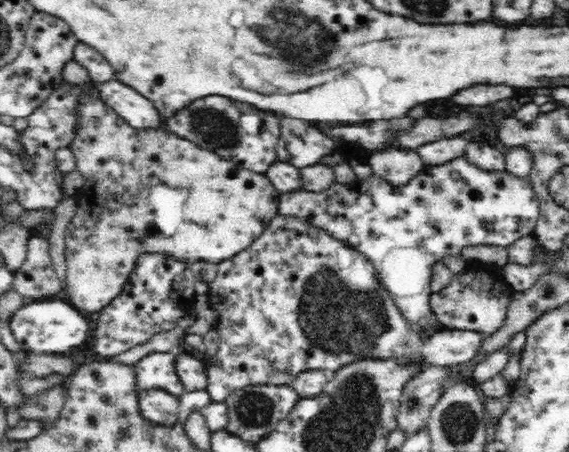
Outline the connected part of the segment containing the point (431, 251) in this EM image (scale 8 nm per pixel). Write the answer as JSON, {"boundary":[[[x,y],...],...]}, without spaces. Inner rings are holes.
{"boundary":[[[465,155],[441,164],[425,166],[418,175],[400,186],[394,186],[374,174],[369,179],[355,179],[348,184],[336,182],[323,191],[281,192],[278,207],[278,213],[308,219],[367,256],[375,264],[377,278],[389,290],[391,298],[403,310],[407,320],[413,324],[411,328],[415,330],[439,324],[428,308],[428,297],[432,292],[432,265],[436,261],[443,261],[447,255],[459,256],[465,244],[508,246],[534,231],[539,212],[539,198],[533,189],[530,174],[519,176],[507,169],[483,169]]]}

